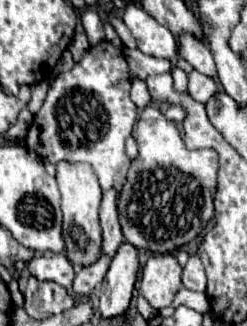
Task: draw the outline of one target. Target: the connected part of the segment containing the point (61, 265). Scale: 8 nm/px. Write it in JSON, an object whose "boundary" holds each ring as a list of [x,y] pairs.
{"boundary":[[[37,254],[27,264],[27,270],[37,280],[53,280],[53,282],[65,286],[67,290],[71,288],[71,282],[73,282],[73,276],[75,276],[73,264],[67,260],[65,254],[53,254],[53,256]]]}

